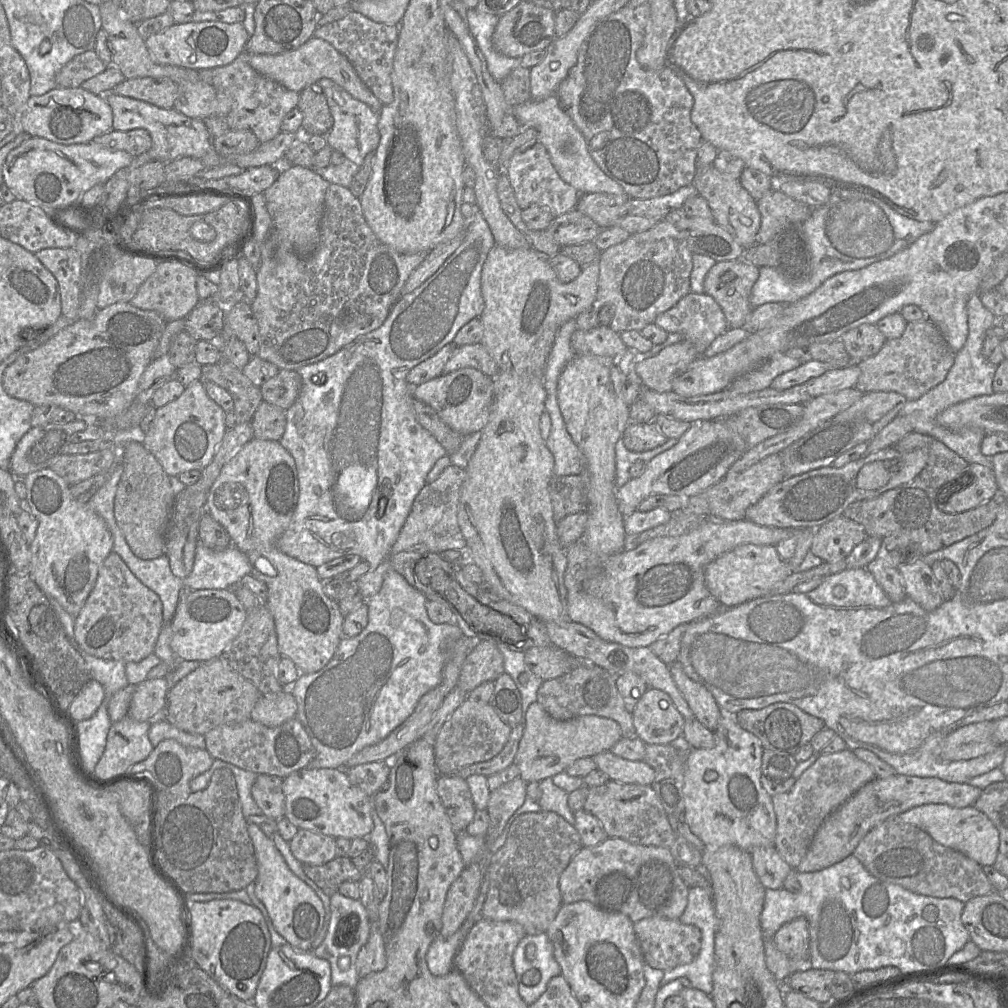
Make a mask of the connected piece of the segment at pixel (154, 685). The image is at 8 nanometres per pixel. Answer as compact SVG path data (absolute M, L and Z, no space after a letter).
M166 678L146 679L136 685L127 716L139 722L153 721L165 712L169 682Z

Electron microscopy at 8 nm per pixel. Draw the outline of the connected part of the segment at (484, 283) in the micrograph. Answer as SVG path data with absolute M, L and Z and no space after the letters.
M497 244L489 251L481 272L481 292L484 299L484 309L479 316L483 326L481 343L496 362L497 373L494 377L490 377L493 380L494 394L488 422L480 431L481 438L479 443L469 460L468 466L465 468L466 477L460 489L457 520L459 528L466 539L466 545L471 551L470 561L474 562L481 569L484 582L487 582L501 599L523 607L543 622L570 620L567 618L567 589L564 584L567 558L565 548L559 542L556 533L557 522L553 517L553 509L548 490L550 479L553 476L554 459L552 453L541 438L539 430L540 417L545 411L546 391L542 377L535 379L522 378L524 361L545 330L558 330L567 321L575 319L579 314L591 308L596 300L598 277L599 264L598 261L594 261L583 267L580 274L574 280L563 283L557 278L555 271L548 262L548 258L536 252L532 247L510 250Z

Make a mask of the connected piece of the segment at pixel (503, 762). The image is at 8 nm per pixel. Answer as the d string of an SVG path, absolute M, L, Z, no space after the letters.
M520 723L511 729L511 733L503 749L492 759L471 764L456 770L451 775L459 776L463 779L471 775L490 776L504 770L514 763L519 742L524 732L524 724Z

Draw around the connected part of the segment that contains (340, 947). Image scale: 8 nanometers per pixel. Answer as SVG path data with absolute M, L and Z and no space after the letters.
M338 891L330 897L331 917L326 936L312 953L330 963L331 984L346 985L355 989L359 976L356 970L356 959L360 949L366 944L370 934L369 915L360 901L343 896Z

